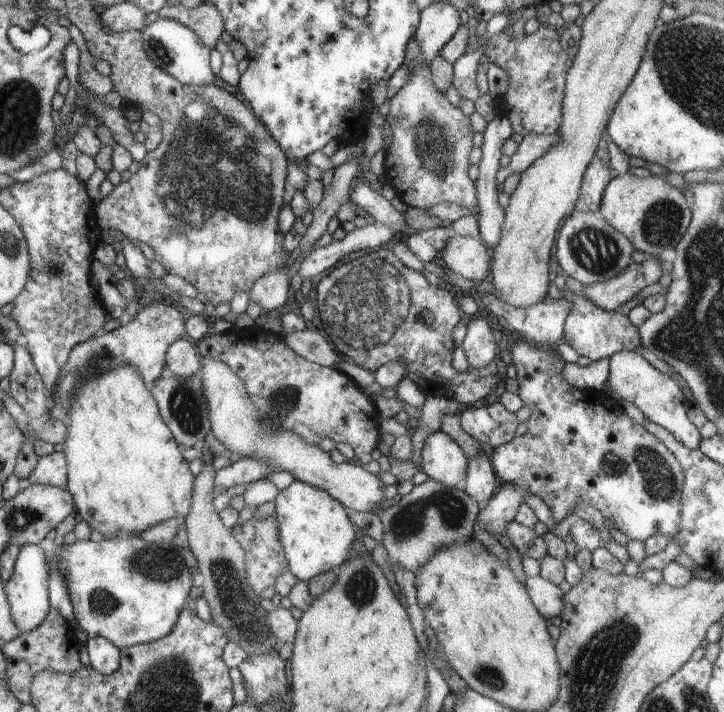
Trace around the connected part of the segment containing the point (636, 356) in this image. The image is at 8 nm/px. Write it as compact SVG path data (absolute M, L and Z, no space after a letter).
M622 351L613 354L609 359L607 381L606 396L613 396L619 403L623 400L632 402L648 420L673 434L686 448L698 449L701 440L699 428L686 415L691 406L690 401L684 397L680 385L675 380L656 370L640 353Z

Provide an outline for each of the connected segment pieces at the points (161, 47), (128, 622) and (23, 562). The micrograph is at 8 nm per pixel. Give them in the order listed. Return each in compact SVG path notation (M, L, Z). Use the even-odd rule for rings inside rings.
M158 17L150 26L142 30L145 51L152 58L158 68L165 69L170 76L177 77L182 84L190 86L210 86L216 82L221 83L218 76L210 68L210 49L190 28L186 28L176 20Z
M141 536L77 539L70 546L56 546L55 551L51 552L50 563L54 561L54 556L71 596L78 627L82 628L89 638L106 638L119 649L149 643L173 631L182 609L185 608L186 598L194 586L192 572L198 566L197 557L188 547L175 543L150 544Z
M25 544L19 550L10 580L4 582L9 603L12 605L14 620L22 633L40 627L46 618L46 614L48 614L48 610L51 609L50 600L48 600L48 580L50 580L48 555L49 553L42 550L42 546Z

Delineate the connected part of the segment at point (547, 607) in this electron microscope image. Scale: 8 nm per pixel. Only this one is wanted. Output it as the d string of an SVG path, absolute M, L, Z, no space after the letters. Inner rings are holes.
M540 575L527 577L524 584L529 589L529 595L542 616L546 616L548 620L561 616L564 608L564 594L557 584L552 584L550 580L544 580Z

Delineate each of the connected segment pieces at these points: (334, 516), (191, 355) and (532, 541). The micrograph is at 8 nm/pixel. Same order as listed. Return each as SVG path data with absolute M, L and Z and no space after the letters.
M295 479L290 486L280 489L275 498L274 516L280 524L281 542L288 558L289 571L299 581L307 582L334 566L346 564L346 556L356 530L346 516L346 508L329 495L329 492Z
M179 338L169 346L166 369L176 378L192 378L199 367L200 356L195 350L196 343Z
M513 521L507 527L505 534L510 538L512 545L522 556L534 558L542 562L547 555L546 543L532 528Z

